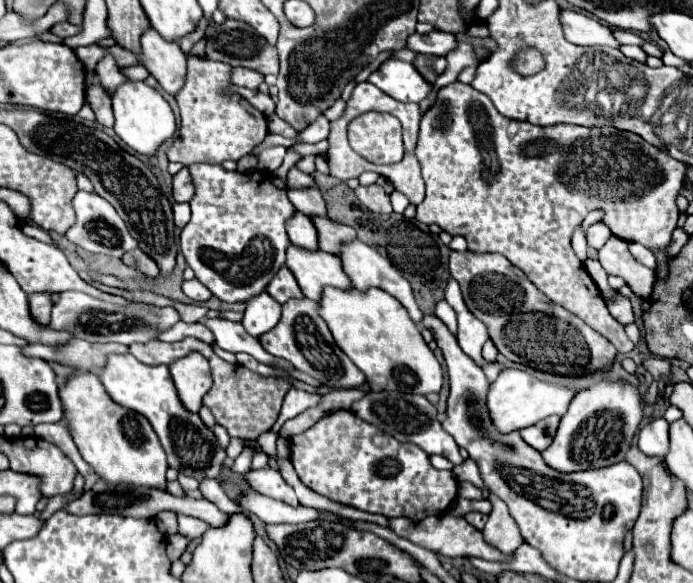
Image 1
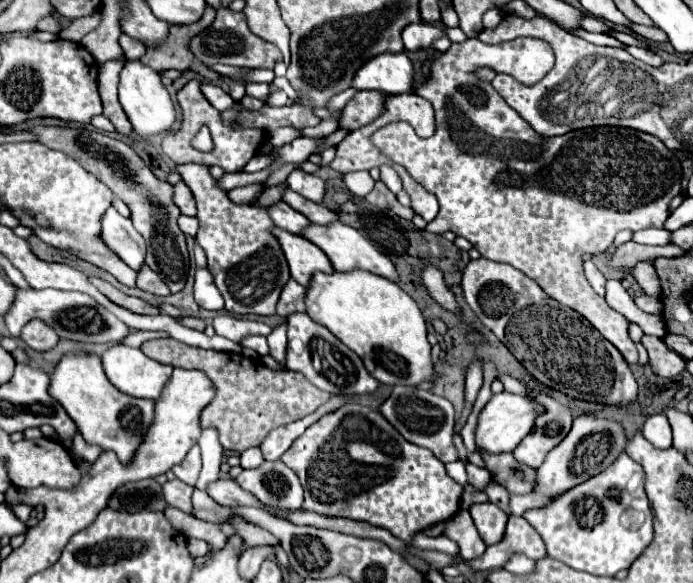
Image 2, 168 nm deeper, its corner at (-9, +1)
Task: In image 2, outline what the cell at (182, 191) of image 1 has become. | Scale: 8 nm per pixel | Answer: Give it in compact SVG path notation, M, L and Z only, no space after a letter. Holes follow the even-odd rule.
M184 181L174 185L174 203L180 207L180 211L184 215L196 215L196 203L194 203L192 191L188 189L188 185Z

